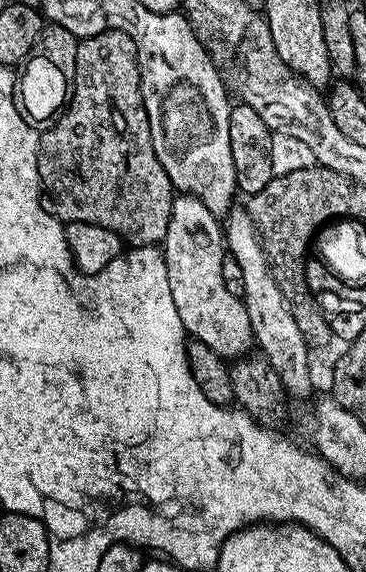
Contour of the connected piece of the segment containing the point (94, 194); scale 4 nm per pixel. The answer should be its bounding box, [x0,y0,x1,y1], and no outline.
[38,29,176,247]

